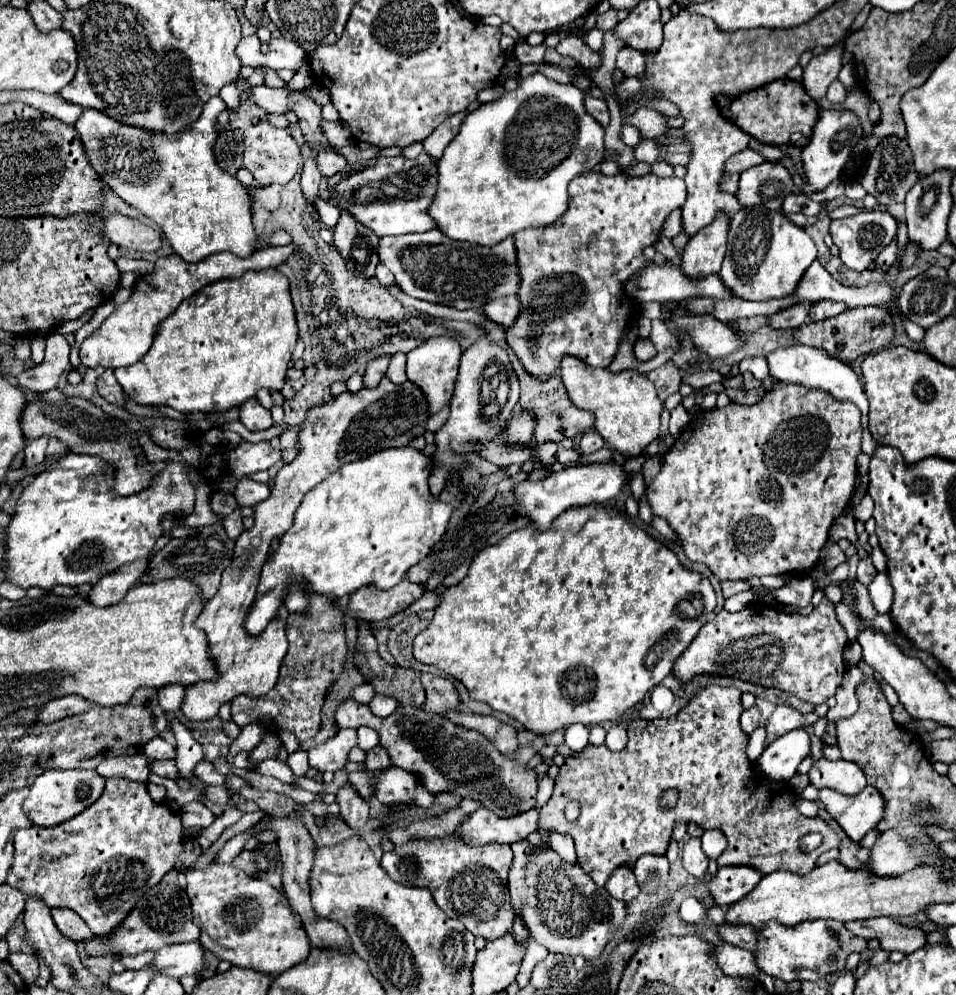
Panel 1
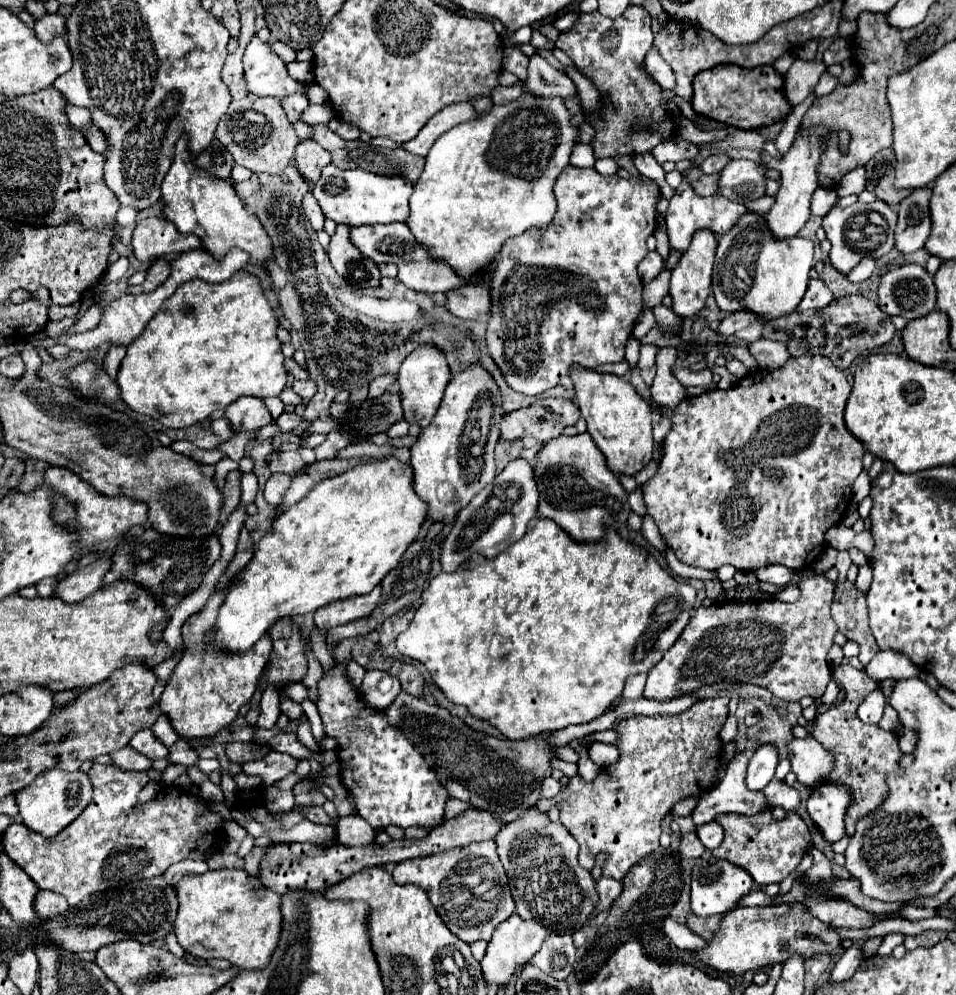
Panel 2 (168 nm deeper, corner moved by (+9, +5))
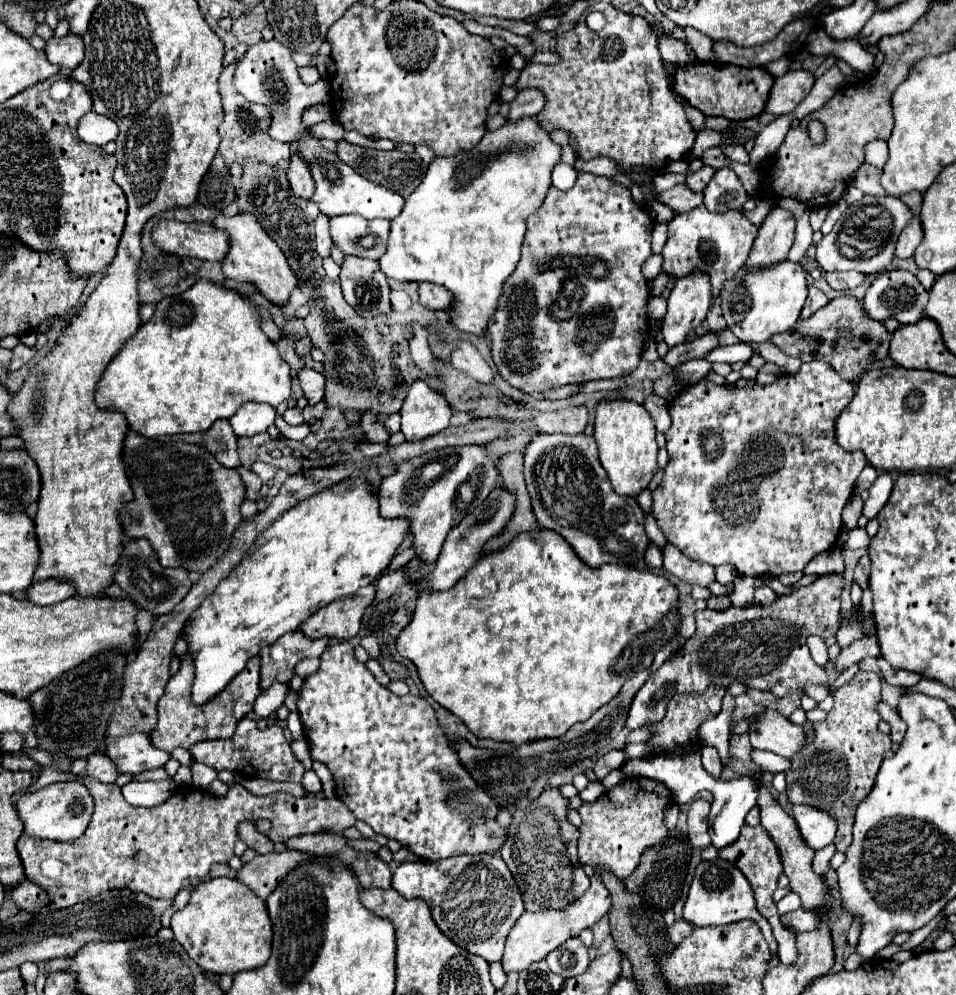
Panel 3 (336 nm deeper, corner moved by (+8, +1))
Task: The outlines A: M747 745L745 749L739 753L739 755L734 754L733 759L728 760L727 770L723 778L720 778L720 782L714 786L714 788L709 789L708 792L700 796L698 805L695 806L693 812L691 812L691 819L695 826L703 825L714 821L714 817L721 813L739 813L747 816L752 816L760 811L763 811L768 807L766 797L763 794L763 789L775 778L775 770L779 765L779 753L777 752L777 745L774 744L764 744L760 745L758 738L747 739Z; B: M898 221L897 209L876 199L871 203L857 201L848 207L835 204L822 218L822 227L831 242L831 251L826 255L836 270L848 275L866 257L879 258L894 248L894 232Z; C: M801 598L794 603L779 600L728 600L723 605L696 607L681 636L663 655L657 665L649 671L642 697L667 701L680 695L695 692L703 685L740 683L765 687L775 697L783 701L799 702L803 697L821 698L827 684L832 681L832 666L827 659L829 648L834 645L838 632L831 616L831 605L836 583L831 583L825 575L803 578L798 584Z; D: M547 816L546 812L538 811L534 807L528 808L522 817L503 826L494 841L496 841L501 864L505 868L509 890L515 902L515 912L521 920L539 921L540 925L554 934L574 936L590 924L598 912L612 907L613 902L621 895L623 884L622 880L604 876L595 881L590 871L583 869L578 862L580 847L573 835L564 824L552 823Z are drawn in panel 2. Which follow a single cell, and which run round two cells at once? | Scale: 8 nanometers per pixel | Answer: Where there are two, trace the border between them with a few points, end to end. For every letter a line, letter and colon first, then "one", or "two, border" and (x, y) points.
A: two, border (760, 745), (747, 763), (745, 781), (750, 788), (762, 790)
B: one
C: one
D: two, border (596, 881), (595, 888), (598, 902), (595, 910), (597, 912)

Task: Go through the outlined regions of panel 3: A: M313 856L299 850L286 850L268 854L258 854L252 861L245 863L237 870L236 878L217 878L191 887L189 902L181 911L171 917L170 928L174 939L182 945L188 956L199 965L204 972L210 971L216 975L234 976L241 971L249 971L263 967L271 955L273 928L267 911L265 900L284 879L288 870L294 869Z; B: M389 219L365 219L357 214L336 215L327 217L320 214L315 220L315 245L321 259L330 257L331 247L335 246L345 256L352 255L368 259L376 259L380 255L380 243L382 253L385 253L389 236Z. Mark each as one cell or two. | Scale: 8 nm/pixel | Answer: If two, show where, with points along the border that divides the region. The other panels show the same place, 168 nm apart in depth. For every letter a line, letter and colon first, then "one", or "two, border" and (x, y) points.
A: two, border (235, 879), (245, 884), (264, 900)
B: two, border (329, 218), (328, 235), (333, 245)

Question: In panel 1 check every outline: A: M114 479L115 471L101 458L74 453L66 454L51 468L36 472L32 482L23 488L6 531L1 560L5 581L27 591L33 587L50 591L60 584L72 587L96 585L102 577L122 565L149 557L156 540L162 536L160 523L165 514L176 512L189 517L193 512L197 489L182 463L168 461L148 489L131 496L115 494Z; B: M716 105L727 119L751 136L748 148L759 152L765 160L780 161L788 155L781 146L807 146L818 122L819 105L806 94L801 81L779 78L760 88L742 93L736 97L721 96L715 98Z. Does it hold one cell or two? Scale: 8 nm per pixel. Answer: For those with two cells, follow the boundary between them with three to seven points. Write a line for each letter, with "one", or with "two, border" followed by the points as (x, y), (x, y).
A: one
B: two, border (751, 138), (766, 143), (780, 146)

